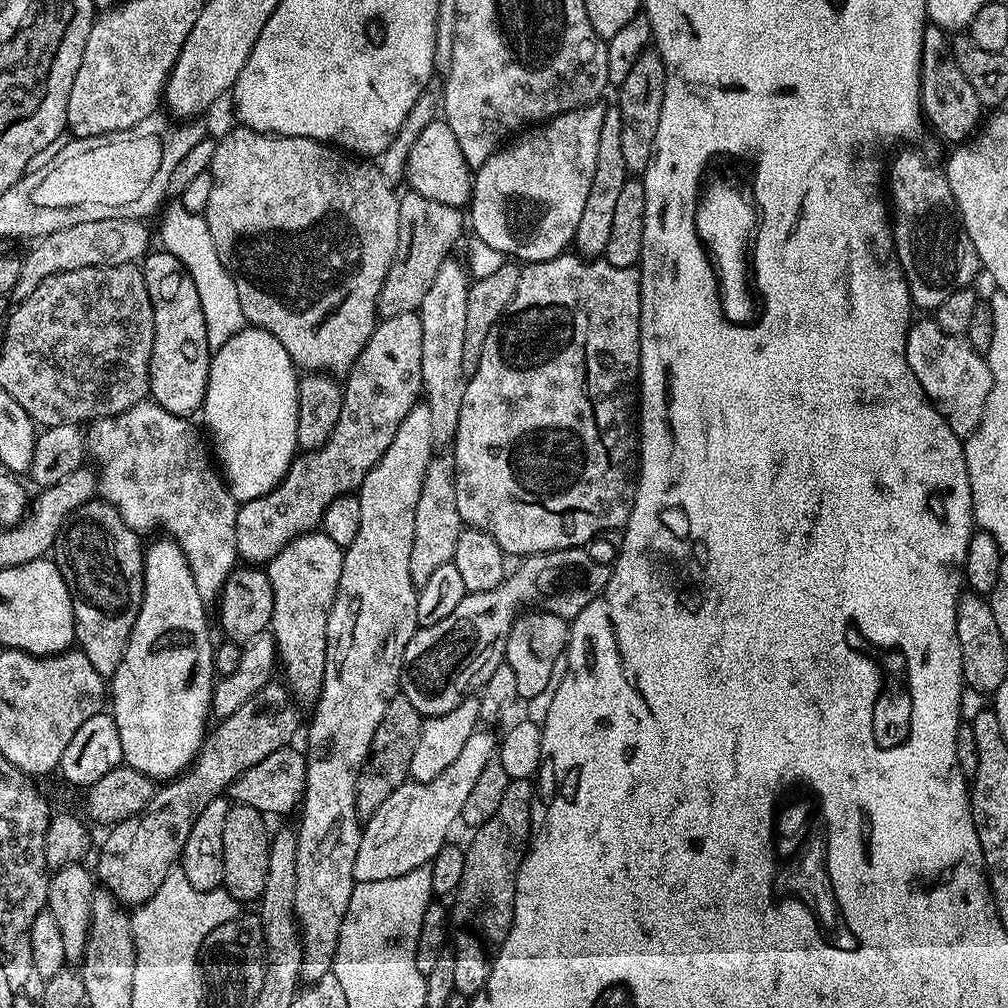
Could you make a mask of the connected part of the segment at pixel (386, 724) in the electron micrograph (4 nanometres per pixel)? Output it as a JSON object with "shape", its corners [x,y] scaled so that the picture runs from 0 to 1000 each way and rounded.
{"shape":[[[395,688],[387,692],[383,700],[383,708],[379,708],[379,716],[371,724],[371,736],[367,736],[367,744],[363,756],[357,761],[353,777],[353,809],[358,812],[369,810],[406,773],[407,752],[411,752],[411,740],[415,740],[415,728],[419,711],[407,697],[407,692]]]}

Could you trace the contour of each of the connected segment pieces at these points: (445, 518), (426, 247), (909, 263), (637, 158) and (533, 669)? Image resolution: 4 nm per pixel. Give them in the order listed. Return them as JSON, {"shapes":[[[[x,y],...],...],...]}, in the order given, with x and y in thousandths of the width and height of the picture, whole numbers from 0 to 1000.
{"shapes":[[[[447,447],[430,451],[425,459],[423,474],[419,474],[419,490],[411,506],[411,542],[407,542],[407,573],[414,585],[423,581],[423,577],[435,565],[435,562],[442,562],[448,558],[448,551],[458,527],[458,517],[454,510],[454,494],[452,493],[452,453]]],[[[408,188],[402,191],[397,194],[395,248],[383,272],[383,280],[379,280],[379,288],[373,294],[373,312],[377,317],[416,307],[419,296],[423,296],[423,288],[427,288],[427,280],[431,280],[431,272],[435,272],[441,258],[449,253],[448,245],[456,229],[462,226],[461,215],[460,218],[456,215],[457,207],[419,196],[419,192]]],[[[893,151],[889,155],[889,160],[886,163],[883,163],[883,170],[879,175],[880,182],[883,184],[885,182],[885,198],[883,194],[883,202],[887,207],[887,221],[884,223],[885,228],[885,241],[889,247],[889,259],[892,260],[893,266],[897,270],[897,275],[899,276],[899,280],[901,281],[901,291],[905,294],[906,303],[910,307],[913,306],[921,306],[921,308],[928,308],[931,304],[935,304],[935,300],[938,300],[938,296],[942,296],[942,292],[946,292],[950,288],[954,288],[955,286],[961,285],[965,280],[964,277],[968,274],[968,269],[971,271],[973,269],[974,263],[972,261],[972,257],[970,256],[970,252],[966,248],[966,244],[962,240],[962,236],[959,232],[956,231],[955,225],[947,217],[944,218],[939,214],[937,210],[942,210],[942,212],[948,210],[948,201],[946,200],[946,192],[942,188],[942,185],[940,184],[940,176],[938,174],[936,170],[933,171],[929,167],[924,167],[921,164],[921,159],[916,155],[913,151]]],[[[644,50],[629,62],[621,81],[613,85],[615,100],[613,106],[617,113],[617,157],[624,172],[638,173],[647,159],[647,146],[653,133],[653,117],[657,113],[657,97],[661,85],[661,69],[654,52]]],[[[524,605],[512,612],[508,624],[502,633],[500,642],[501,658],[510,666],[512,688],[515,693],[523,695],[533,688],[538,688],[546,673],[548,660],[552,653],[563,642],[564,616],[548,607]]]]}

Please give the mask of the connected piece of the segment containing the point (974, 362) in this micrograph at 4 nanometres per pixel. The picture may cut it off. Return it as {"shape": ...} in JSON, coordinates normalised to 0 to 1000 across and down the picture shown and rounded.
{"shape":[[[910,316],[902,324],[899,335],[899,359],[907,367],[907,375],[921,392],[921,397],[931,407],[931,411],[953,435],[964,432],[964,428],[974,419],[978,407],[978,395],[982,395],[984,372],[979,356],[960,342],[956,333],[943,333],[929,321],[928,316]]]}

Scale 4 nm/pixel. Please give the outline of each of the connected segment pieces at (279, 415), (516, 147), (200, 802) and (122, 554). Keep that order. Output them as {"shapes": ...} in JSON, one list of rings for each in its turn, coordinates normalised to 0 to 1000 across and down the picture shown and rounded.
{"shapes":[[[[243,323],[236,331],[232,331],[232,335],[228,335],[228,339],[224,339],[224,343],[209,350],[201,413],[207,427],[210,428],[208,440],[213,445],[213,455],[216,460],[218,455],[217,463],[220,465],[221,475],[235,501],[248,498],[252,494],[260,494],[260,490],[268,490],[268,486],[278,481],[296,448],[296,366],[291,361],[288,351],[284,351],[280,339],[272,335],[272,331],[259,325]]],[[[582,103],[580,107],[554,113],[539,125],[529,126],[493,147],[471,172],[468,181],[466,226],[470,233],[478,236],[482,244],[490,244],[490,248],[500,251],[501,255],[511,255],[516,260],[545,258],[555,251],[556,242],[563,238],[564,241],[565,236],[570,235],[571,218],[577,216],[579,194],[585,192],[587,164],[593,161],[596,114],[591,103]]],[[[279,678],[260,681],[236,704],[219,713],[215,722],[203,729],[189,761],[156,781],[153,792],[136,810],[106,822],[107,830],[99,841],[93,869],[120,897],[138,899],[153,891],[157,879],[161,879],[178,854],[186,828],[204,798],[221,791],[229,783],[230,775],[248,764],[248,760],[260,756],[264,748],[272,748],[272,744],[291,737],[290,729],[298,722],[298,706],[287,680]]],[[[92,494],[85,499],[80,500],[70,512],[67,513],[64,521],[61,524],[56,532],[56,539],[54,541],[54,555],[58,565],[62,569],[62,573],[65,577],[65,581],[71,590],[71,604],[73,605],[73,613],[75,614],[75,634],[74,638],[77,640],[78,646],[85,649],[85,653],[93,665],[99,671],[109,673],[117,665],[117,661],[121,657],[121,649],[125,645],[125,637],[131,628],[133,617],[137,613],[137,605],[141,601],[141,589],[143,588],[143,544],[139,540],[140,533],[129,522],[125,522],[125,518],[117,510],[117,506],[111,500],[106,500],[101,494]]]]}

